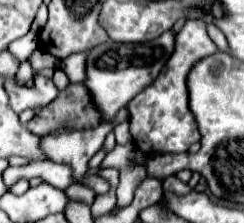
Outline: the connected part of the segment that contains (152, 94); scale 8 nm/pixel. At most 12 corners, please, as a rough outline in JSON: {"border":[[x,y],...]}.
{"border":[[190,18],[152,86],[128,104],[146,156],[200,140],[186,78],[218,48]]}

